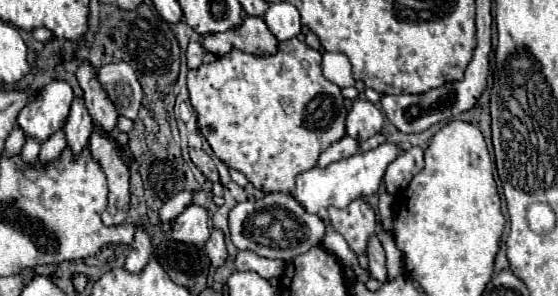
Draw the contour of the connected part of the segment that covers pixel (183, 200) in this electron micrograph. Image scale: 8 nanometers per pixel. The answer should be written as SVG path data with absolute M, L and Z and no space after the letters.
M182 191L171 197L159 210L160 220L162 222L168 222L176 218L185 207L191 204L192 197L192 193L186 191Z

